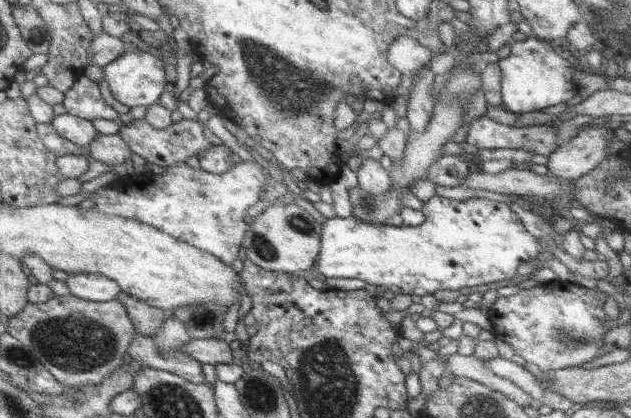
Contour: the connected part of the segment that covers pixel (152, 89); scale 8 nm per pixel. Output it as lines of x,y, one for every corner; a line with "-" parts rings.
126,44
127,52
123,52
121,58
109,62
103,68
104,78
115,98
121,104
129,108
146,106
157,103
159,96
163,94
165,85
168,83
165,77
165,64
154,53
144,52
134,45

